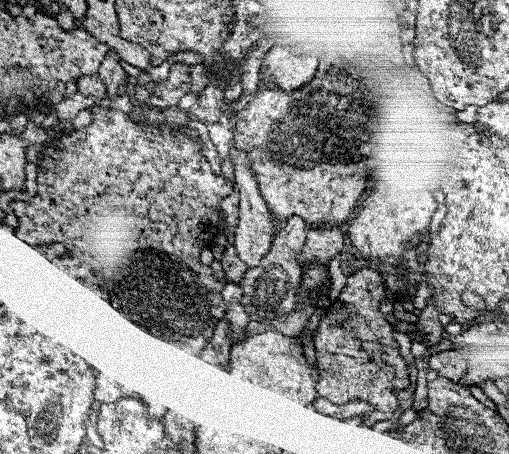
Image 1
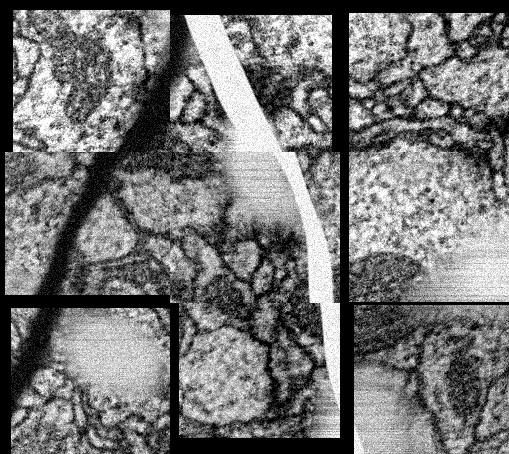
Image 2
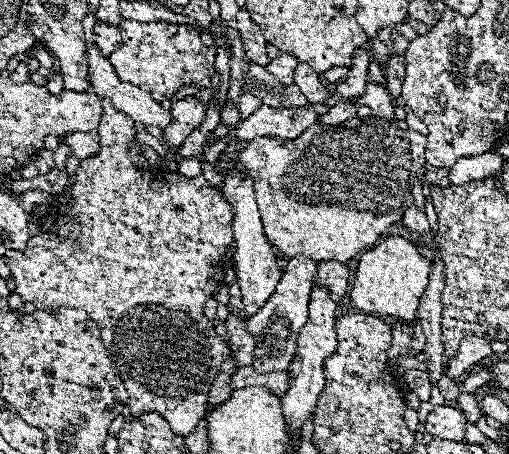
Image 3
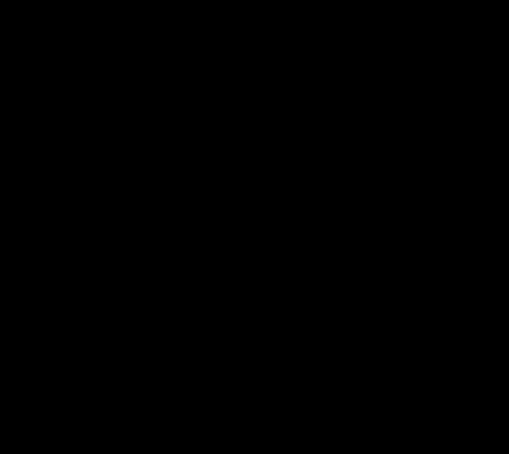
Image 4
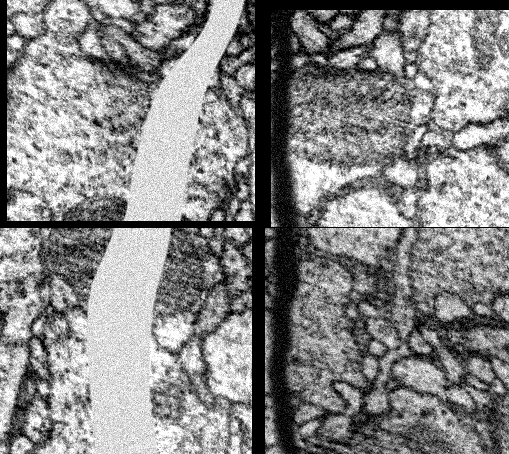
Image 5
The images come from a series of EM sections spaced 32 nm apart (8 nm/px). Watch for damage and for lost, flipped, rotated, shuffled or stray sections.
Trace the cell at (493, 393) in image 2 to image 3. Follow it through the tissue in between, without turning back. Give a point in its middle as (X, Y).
(30, 441)

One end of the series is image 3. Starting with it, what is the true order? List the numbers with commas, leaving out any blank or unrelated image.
3, 5, 1, 2

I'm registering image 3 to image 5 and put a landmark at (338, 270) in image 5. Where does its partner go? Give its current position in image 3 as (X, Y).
(376, 326)

